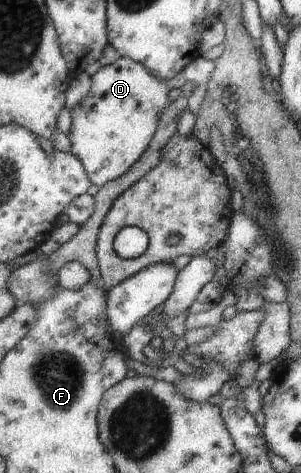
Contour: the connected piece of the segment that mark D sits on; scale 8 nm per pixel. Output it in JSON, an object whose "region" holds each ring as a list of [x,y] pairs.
{"region":[[[120,57],[112,64],[103,66],[92,77],[91,93],[72,113],[73,127],[68,133],[71,153],[86,167],[90,180],[100,187],[125,175],[146,153],[158,133],[162,113],[169,103],[169,91],[178,82],[168,82],[154,76],[142,63]]]}

